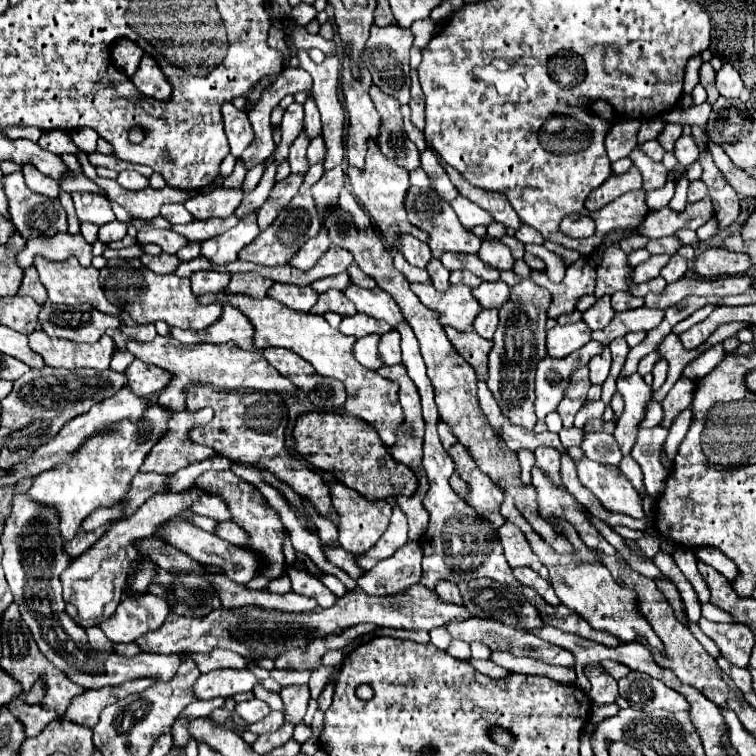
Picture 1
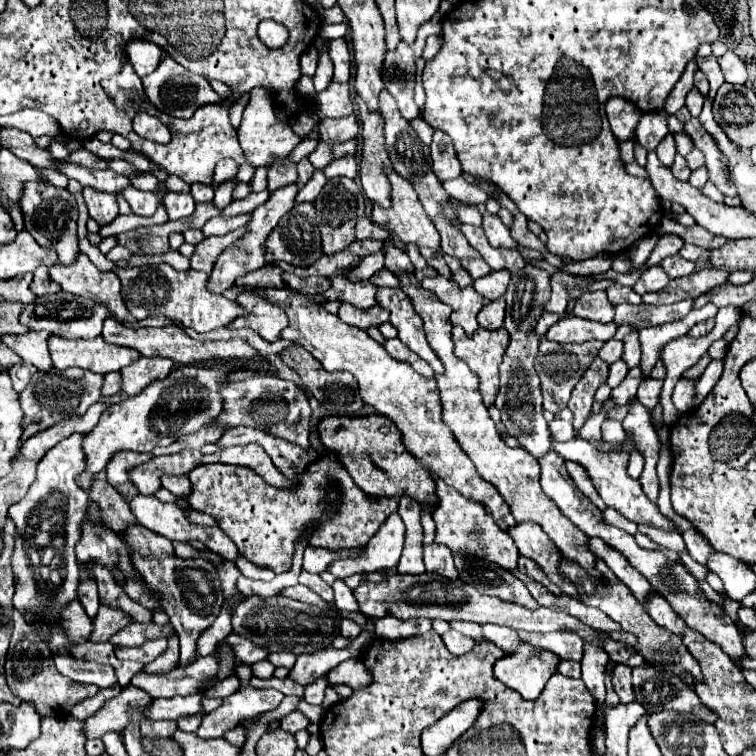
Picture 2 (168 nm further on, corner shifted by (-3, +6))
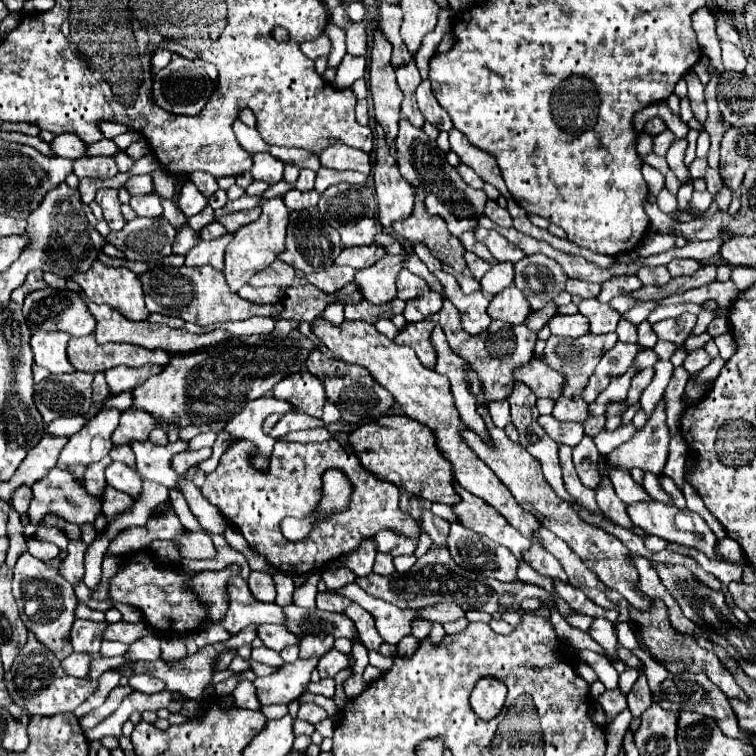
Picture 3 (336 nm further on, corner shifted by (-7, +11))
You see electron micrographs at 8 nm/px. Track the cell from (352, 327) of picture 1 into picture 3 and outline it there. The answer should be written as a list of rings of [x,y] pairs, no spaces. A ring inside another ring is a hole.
[[[367,300],[355,302],[355,304],[345,304],[345,320],[363,320],[363,322],[371,322],[375,324],[375,320],[381,318],[391,318],[395,314],[403,312],[403,302],[401,300],[393,300],[393,302],[385,302],[385,304],[371,304]],[[399,302],[399,310],[391,308],[391,304]]]

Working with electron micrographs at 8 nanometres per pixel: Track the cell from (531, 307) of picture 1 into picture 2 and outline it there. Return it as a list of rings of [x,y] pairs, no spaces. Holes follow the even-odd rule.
[[[531,263],[525,265],[523,273],[515,273],[511,277],[511,283],[505,293],[505,301],[507,301],[505,329],[509,331],[511,343],[501,363],[501,387],[495,401],[497,409],[501,411],[501,419],[505,423],[507,433],[515,437],[519,445],[537,459],[551,449],[551,435],[547,429],[547,421],[543,419],[539,377],[533,367],[535,353],[541,343],[541,337],[535,335],[535,325],[537,325],[537,319],[543,315],[543,307],[549,295],[551,295],[551,275]]]

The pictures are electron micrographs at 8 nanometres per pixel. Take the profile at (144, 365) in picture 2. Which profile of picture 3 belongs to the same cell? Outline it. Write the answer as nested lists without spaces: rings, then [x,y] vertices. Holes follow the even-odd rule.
[[[145,364],[141,368],[129,368],[129,366],[119,366],[119,368],[111,368],[105,372],[107,384],[111,388],[111,396],[113,394],[121,394],[127,392],[131,388],[135,388],[135,384],[143,384],[143,380],[147,380],[149,376],[159,374],[163,368],[155,366],[155,364]]]

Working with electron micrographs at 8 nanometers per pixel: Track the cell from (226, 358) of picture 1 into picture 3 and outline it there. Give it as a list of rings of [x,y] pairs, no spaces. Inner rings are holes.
[[[89,304],[89,310],[91,310],[91,314],[97,320],[95,338],[97,338],[99,344],[105,344],[105,342],[127,342],[127,344],[137,344],[137,346],[149,348],[149,350],[161,348],[161,350],[165,350],[169,354],[189,354],[189,352],[195,352],[199,348],[215,346],[221,340],[227,340],[229,338],[229,334],[225,330],[213,330],[213,332],[207,332],[207,334],[191,334],[185,328],[177,330],[177,328],[169,328],[165,324],[131,322],[131,320],[125,320],[125,316],[119,310],[115,310],[111,306],[103,306],[103,304],[101,306],[99,304]]]

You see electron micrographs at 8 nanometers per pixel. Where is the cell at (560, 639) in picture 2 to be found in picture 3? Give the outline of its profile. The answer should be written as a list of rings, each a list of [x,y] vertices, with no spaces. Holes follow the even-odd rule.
[[[581,650],[581,652],[579,652],[579,658],[581,658],[583,662],[587,662],[589,666],[595,668],[595,674],[599,676],[599,680],[601,680],[607,688],[615,688],[615,686],[617,686],[619,674],[617,674],[617,670],[613,668],[613,664],[611,664],[605,656],[601,656],[601,654],[593,652],[593,650]]]

